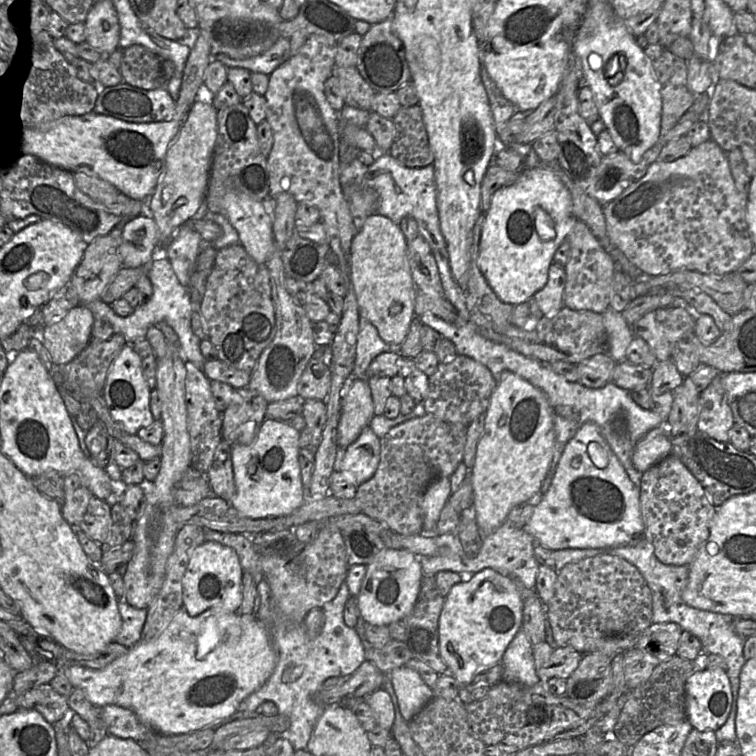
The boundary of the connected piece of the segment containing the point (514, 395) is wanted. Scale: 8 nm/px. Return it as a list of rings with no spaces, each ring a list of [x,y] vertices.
[[[504,371],[490,397],[485,412],[484,430],[477,444],[475,461],[471,468],[472,507],[483,537],[496,530],[513,507],[528,504],[528,500],[539,492],[553,458],[555,441],[553,412],[546,396],[521,377]]]

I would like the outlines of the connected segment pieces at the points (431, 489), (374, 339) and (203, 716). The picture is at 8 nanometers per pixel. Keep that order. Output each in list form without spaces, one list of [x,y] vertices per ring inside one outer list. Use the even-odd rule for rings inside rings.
[[[438,477],[427,486],[420,500],[420,506],[424,514],[422,532],[434,529],[441,510],[450,495],[450,482],[447,477]]]
[[[360,316],[352,381],[354,379],[366,379],[367,369],[372,360],[379,354],[389,351],[391,351],[391,344],[383,341],[377,329],[366,318]]]
[[[182,607],[175,613],[171,622],[159,636],[150,641],[139,641],[132,648],[129,648],[126,654],[118,657],[104,668],[91,669],[84,666],[66,666],[59,668],[59,671],[63,671],[73,687],[82,689],[89,701],[97,707],[109,704],[118,705],[132,710],[143,724],[156,732],[163,734],[188,734],[234,714],[239,703],[266,682],[273,672],[275,663],[276,655],[270,642],[269,630],[255,616],[240,614],[239,612],[223,608],[209,608],[201,614],[192,617]]]

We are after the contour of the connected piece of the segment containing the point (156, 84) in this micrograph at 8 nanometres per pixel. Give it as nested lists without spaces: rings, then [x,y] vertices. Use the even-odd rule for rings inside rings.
[[[134,44],[124,48],[120,67],[123,81],[145,90],[165,88],[168,81],[162,72],[162,61],[160,56],[143,45]]]

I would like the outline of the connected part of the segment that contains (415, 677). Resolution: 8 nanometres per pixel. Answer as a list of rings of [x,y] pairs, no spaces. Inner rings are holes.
[[[406,666],[387,673],[396,694],[402,717],[410,722],[434,697],[433,690],[421,676]]]

